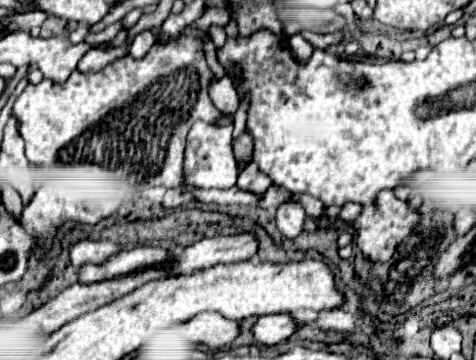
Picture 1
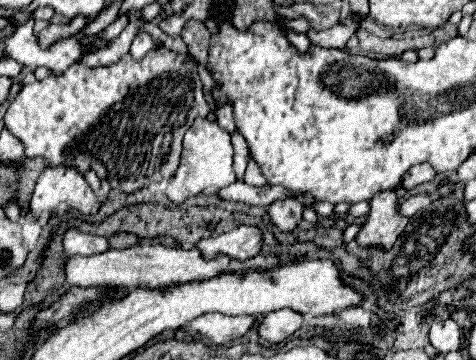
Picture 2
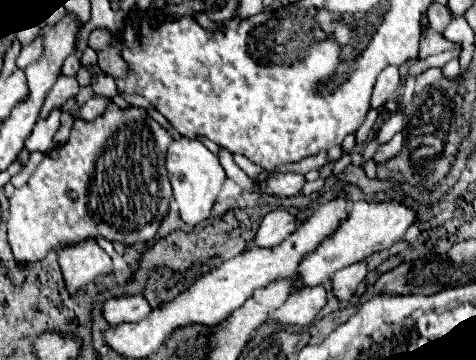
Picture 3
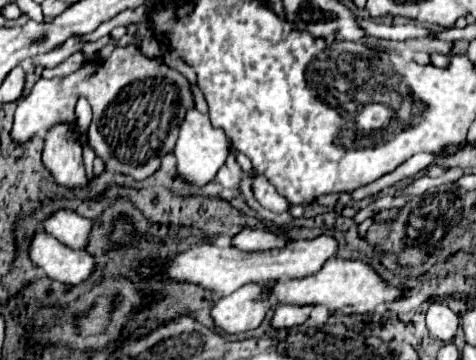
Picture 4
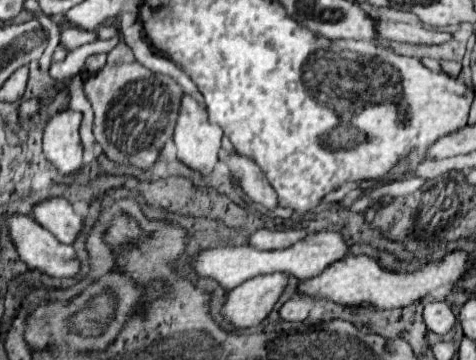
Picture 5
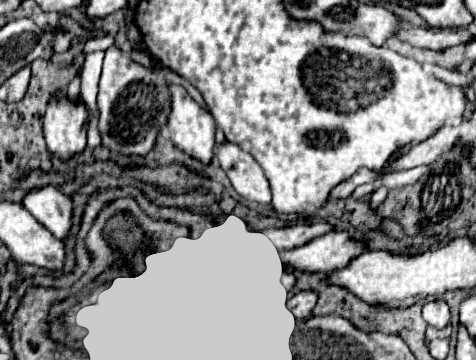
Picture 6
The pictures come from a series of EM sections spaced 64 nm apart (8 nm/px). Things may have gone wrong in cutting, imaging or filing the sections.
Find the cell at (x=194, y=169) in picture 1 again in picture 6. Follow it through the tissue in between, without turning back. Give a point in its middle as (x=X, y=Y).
(x=193, y=130)

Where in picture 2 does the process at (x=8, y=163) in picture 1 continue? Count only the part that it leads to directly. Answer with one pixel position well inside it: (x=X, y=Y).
(x=10, y=151)

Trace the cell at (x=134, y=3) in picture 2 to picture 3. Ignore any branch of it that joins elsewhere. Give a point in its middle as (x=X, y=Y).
(x=71, y=65)

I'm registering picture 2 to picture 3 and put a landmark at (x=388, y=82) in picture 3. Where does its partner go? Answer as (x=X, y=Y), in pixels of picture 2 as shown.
(x=417, y=169)

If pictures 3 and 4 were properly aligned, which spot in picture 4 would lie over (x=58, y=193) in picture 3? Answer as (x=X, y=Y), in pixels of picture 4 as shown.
(x=75, y=102)

